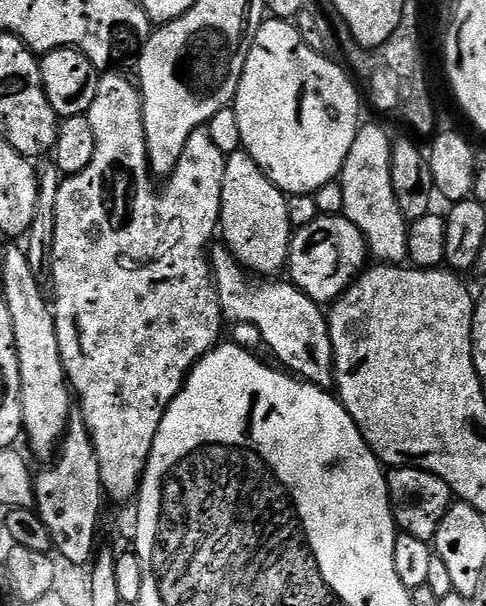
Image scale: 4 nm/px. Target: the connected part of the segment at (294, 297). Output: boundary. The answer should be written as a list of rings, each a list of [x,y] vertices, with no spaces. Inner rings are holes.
[[[217,245],[212,247],[208,260],[224,321],[261,326],[262,340],[269,345],[270,352],[282,362],[278,363],[286,371],[312,386],[332,387],[335,382],[333,345],[326,311],[288,280],[251,280],[237,257],[224,245]]]

